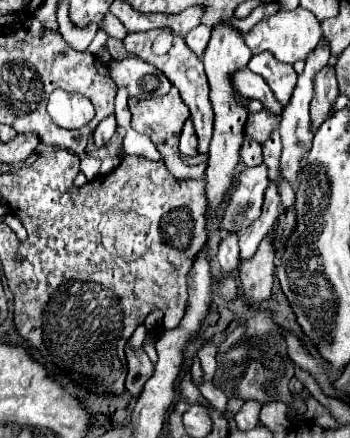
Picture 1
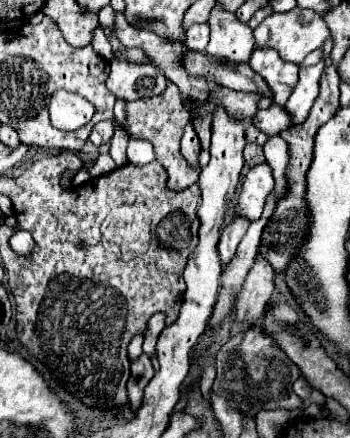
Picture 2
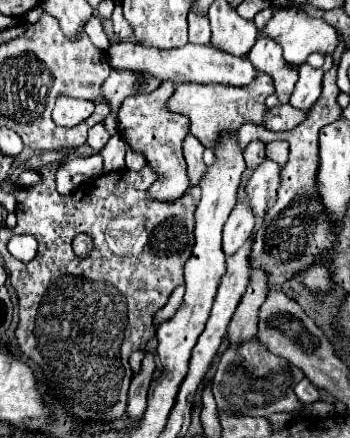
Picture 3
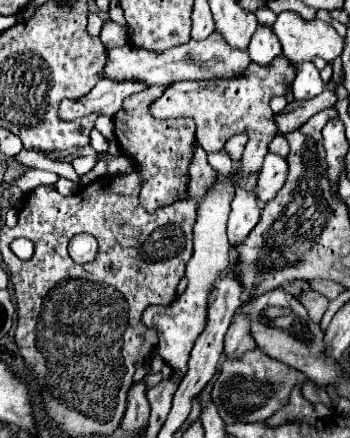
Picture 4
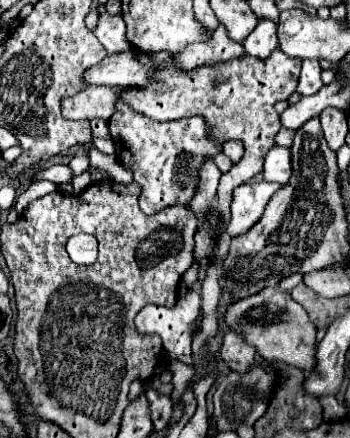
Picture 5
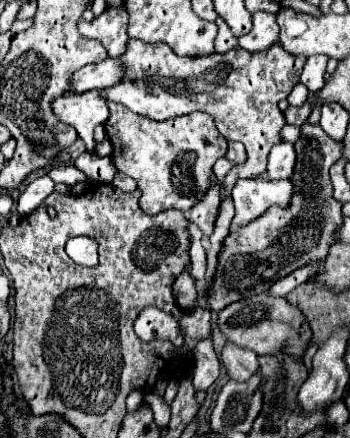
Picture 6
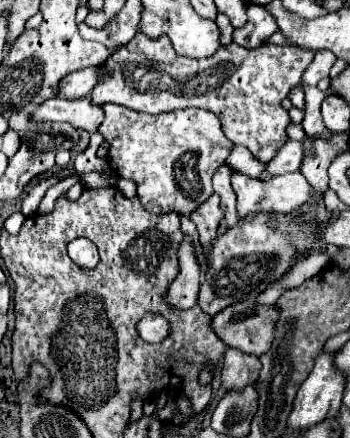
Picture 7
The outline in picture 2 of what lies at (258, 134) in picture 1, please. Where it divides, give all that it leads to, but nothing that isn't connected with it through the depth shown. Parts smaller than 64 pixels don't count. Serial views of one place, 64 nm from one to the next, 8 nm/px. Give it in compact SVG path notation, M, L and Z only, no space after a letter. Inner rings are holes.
M272 104L270 108L266 110L260 110L254 120L252 120L262 132L266 132L268 136L276 136L280 134L282 130L290 128L292 126L292 116L278 104Z

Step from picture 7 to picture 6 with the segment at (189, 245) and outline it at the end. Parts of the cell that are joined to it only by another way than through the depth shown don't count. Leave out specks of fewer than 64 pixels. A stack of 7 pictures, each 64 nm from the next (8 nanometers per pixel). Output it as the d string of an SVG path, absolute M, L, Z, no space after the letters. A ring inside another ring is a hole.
M186 266L184 272L176 278L172 290L174 290L176 304L178 304L182 310L188 310L188 308L194 306L194 302L196 302L196 298L198 298L198 292L196 292L194 278L190 276L190 266Z

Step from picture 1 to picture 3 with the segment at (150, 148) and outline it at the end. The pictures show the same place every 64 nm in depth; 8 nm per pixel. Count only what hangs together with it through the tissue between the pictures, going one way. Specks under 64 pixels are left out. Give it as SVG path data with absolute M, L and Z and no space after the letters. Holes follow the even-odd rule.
M136 150L126 152L126 166L130 170L140 170L144 164L146 164L146 158L144 158L142 152L136 152Z

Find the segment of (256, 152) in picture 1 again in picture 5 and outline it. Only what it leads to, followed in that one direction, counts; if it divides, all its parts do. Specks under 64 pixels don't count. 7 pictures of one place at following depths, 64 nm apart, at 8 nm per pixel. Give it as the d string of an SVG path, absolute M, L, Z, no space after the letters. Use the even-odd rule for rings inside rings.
M276 48L266 60L260 60L256 56L240 56L234 60L226 60L220 64L206 64L198 66L194 70L182 70L170 52L152 52L148 54L152 60L160 62L162 66L154 70L154 76L148 80L148 86L136 86L126 88L120 92L120 100L124 104L132 106L132 110L156 120L178 120L188 118L194 114L200 114L208 120L212 134L220 140L242 140L246 152L238 164L234 164L226 174L220 178L218 186L218 200L216 200L216 212L218 212L218 240L226 236L226 226L230 222L230 202L232 202L232 190L264 168L266 152L274 146L274 138L280 124L280 114L274 110L274 104L280 100L290 98L298 86L298 76L302 62L296 58L286 56L280 48Z

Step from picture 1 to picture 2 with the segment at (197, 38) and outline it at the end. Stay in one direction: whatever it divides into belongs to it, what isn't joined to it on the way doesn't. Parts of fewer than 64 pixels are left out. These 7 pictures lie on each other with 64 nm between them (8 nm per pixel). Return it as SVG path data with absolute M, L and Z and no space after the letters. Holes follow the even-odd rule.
M192 24L186 30L186 46L192 50L204 50L208 44L208 36L210 36L208 24Z

